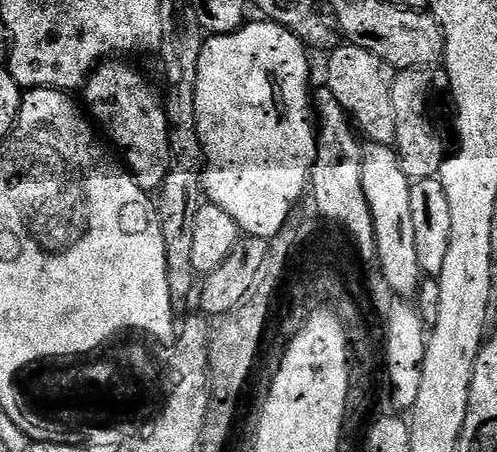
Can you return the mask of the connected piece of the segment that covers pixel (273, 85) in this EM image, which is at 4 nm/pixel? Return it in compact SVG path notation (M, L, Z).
M257 18L257 21L246 22L237 31L222 36L210 35L205 41L203 50L199 54L199 74L195 82L195 118L197 119L197 133L203 146L205 163L203 165L203 192L208 203L219 206L235 218L245 236L258 236L270 241L283 230L287 218L294 208L301 203L311 184L313 169L317 162L317 142L315 124L311 119L311 88L309 92L309 56L306 45L294 32L284 28L282 24L274 24L268 18Z

